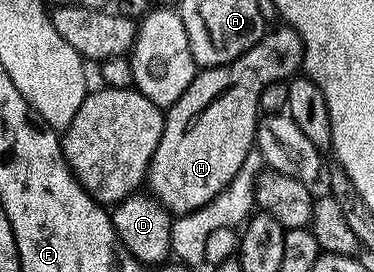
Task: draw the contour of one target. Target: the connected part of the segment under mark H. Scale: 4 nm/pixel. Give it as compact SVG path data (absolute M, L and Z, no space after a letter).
M279 26L273 30L265 31L264 36L250 50L246 50L246 54L242 54L238 58L234 58L229 64L219 64L213 68L206 68L197 71L194 82L190 82L190 86L186 86L186 94L182 94L182 98L178 98L178 102L174 102L171 108L167 109L164 118L164 130L162 132L162 142L158 142L158 150L154 150L154 158L148 167L148 179L146 188L155 199L159 200L169 212L176 216L185 216L187 212L198 210L202 206L206 206L218 194L222 194L222 190L226 190L226 186L230 186L230 182L238 174L238 170L242 170L244 164L249 163L250 157L253 155L254 145L256 142L256 126L258 123L258 109L260 107L260 95L262 90L266 90L266 86L277 82L287 81L289 78L295 77L301 71L304 63L304 43L302 38L293 28L287 26Z

